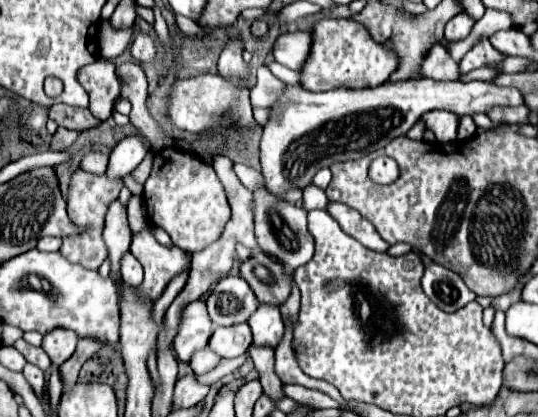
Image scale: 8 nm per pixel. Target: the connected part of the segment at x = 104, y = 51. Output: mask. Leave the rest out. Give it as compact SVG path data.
M105 21L101 25L101 37L99 37L99 47L101 47L101 55L105 59L113 59L117 55L121 55L125 51L125 47L129 45L133 29L125 29L125 31L117 31L111 29L109 23Z

